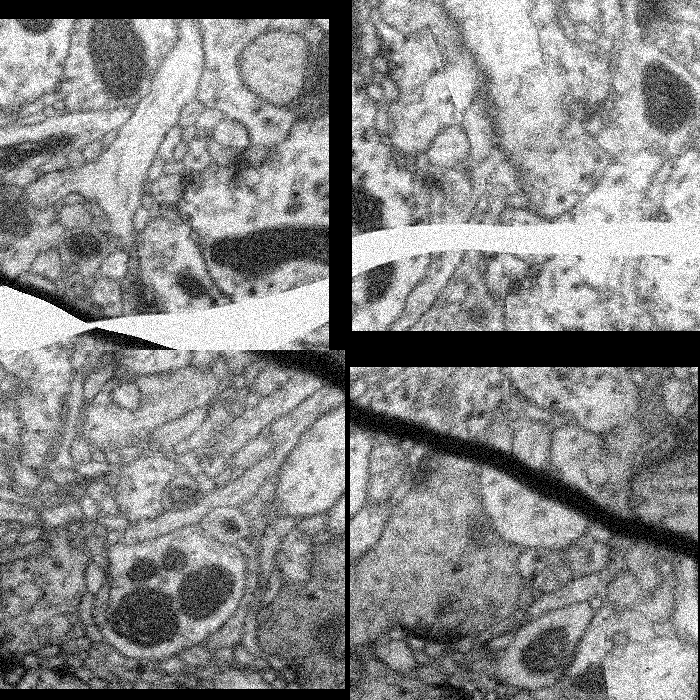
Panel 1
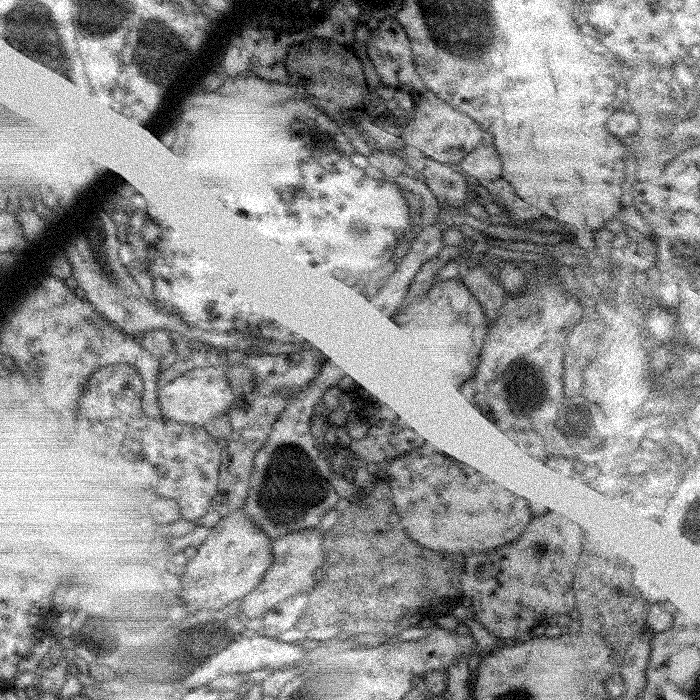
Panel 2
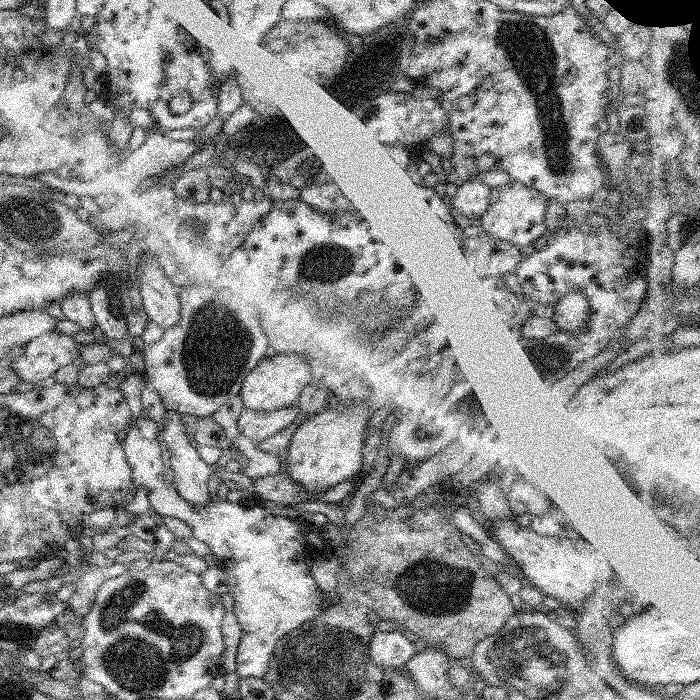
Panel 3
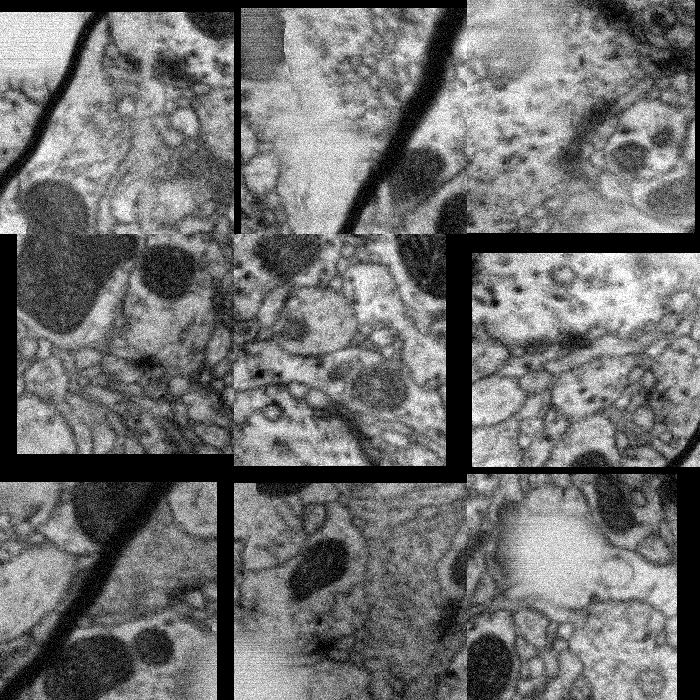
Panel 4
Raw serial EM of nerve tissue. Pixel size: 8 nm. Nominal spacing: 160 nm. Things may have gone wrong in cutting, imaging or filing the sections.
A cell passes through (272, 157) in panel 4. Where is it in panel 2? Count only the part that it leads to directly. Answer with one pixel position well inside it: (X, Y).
(481, 165)

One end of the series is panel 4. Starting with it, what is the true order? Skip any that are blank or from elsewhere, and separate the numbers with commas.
4, 2, 1, 3

